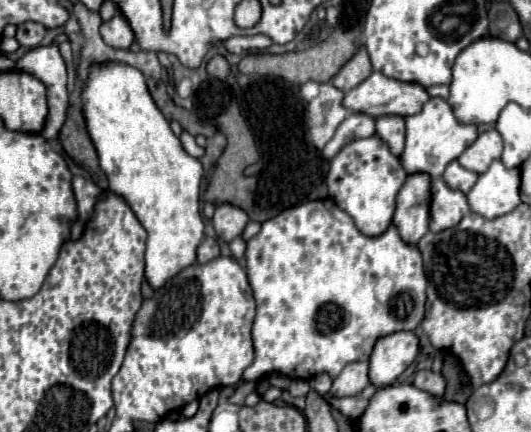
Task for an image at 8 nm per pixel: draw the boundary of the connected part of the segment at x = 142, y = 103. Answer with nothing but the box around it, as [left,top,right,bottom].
[81,63,205,289]

